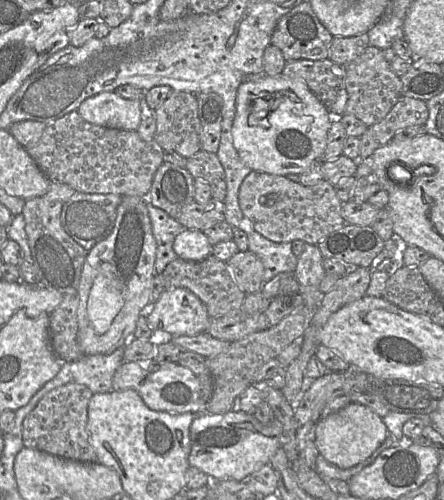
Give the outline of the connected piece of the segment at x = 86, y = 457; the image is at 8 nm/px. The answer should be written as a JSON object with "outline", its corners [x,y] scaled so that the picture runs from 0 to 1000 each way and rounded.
{"outline":[[[151,766],[106,784],[52,842],[54,894],[182,924],[218,924],[212,896],[200,884],[194,846],[207,782],[178,766]]]}

